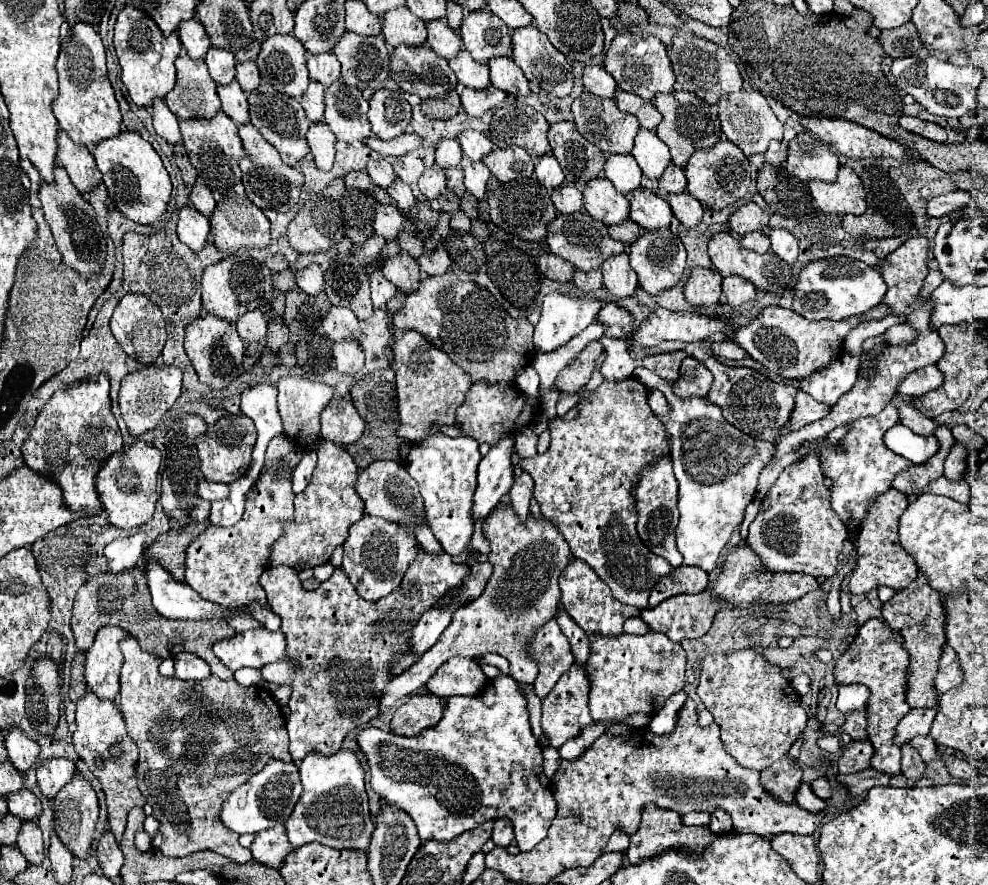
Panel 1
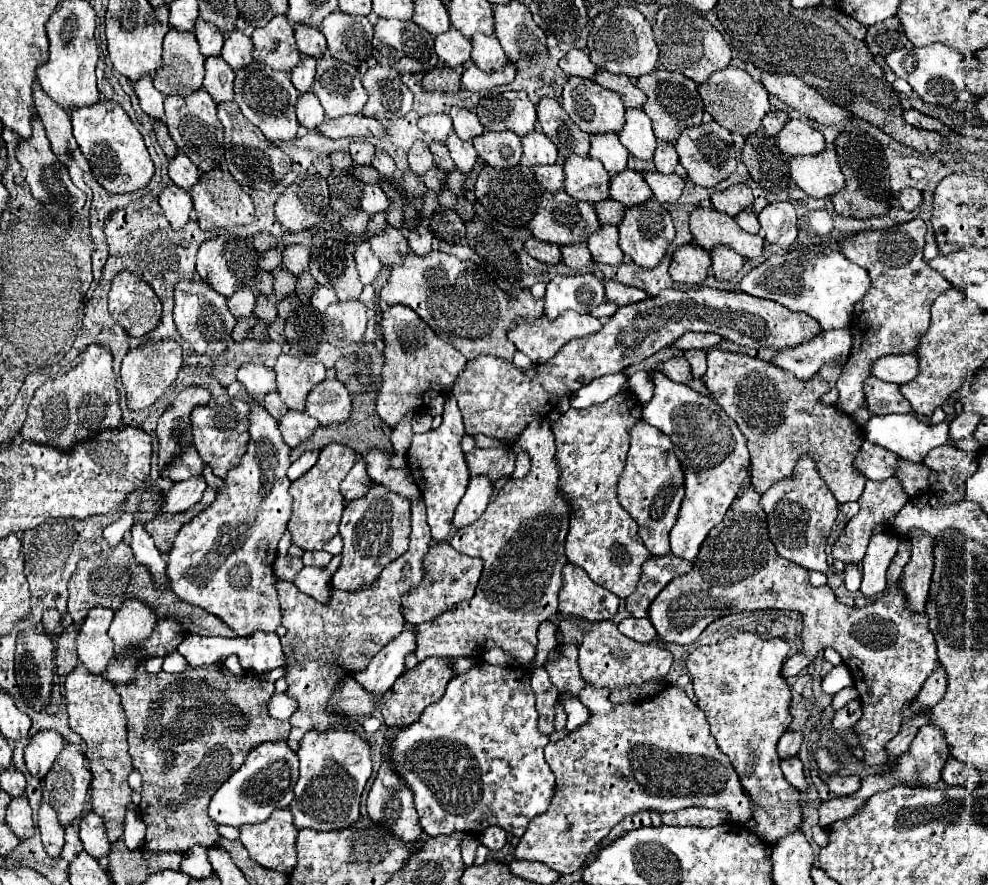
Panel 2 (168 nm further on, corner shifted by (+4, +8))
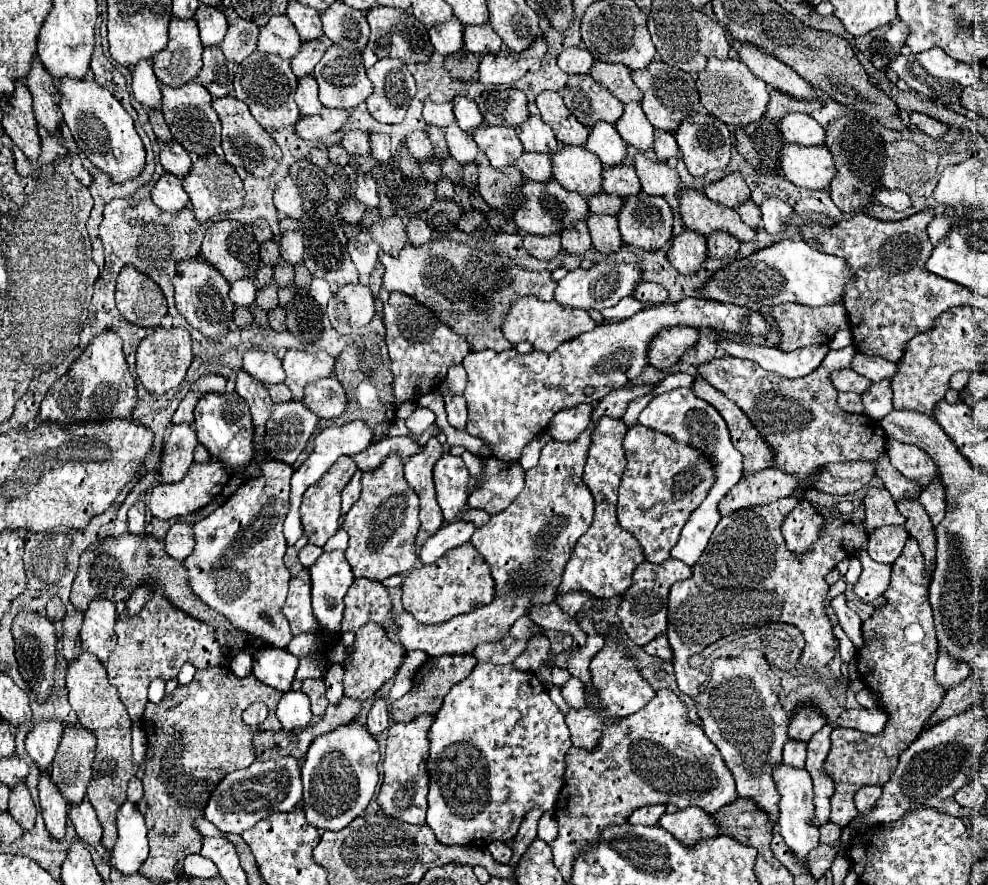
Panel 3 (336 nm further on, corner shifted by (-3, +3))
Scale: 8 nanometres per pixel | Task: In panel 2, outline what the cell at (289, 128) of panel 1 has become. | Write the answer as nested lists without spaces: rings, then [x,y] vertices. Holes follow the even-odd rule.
[[[253,61],[245,67],[239,69],[235,75],[235,101],[241,107],[243,115],[257,127],[261,129],[261,133],[269,139],[269,141],[287,141],[293,139],[297,133],[297,117],[295,117],[295,103],[297,103],[297,89],[291,83],[291,75],[289,73],[281,73],[277,69],[269,69],[269,65],[253,65]]]

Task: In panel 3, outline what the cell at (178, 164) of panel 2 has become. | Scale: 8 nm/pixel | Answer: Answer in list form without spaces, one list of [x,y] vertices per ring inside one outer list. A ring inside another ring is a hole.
[[[172,140],[168,144],[162,144],[160,162],[162,162],[162,166],[164,166],[166,172],[178,176],[180,180],[186,178],[190,174],[190,168],[192,168],[190,154],[176,140]]]

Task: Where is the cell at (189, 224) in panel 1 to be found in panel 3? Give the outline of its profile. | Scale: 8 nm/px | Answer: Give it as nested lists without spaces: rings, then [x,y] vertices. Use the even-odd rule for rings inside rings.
[[[164,174],[156,186],[152,188],[152,200],[154,204],[164,212],[180,212],[188,206],[188,194],[182,186],[180,178],[172,178],[172,174]]]

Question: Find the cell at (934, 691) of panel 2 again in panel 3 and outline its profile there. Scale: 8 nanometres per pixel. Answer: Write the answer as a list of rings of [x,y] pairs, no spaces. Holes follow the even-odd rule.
[[[940,652],[938,660],[936,660],[938,686],[942,686],[944,690],[950,690],[950,688],[962,684],[970,674],[972,674],[972,670],[968,670],[968,666],[964,666],[962,662],[954,662],[952,658],[948,658],[948,654]]]

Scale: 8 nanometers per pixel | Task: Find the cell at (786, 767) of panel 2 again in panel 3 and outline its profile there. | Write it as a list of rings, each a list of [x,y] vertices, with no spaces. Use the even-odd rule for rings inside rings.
[[[788,740],[784,746],[784,764],[792,768],[804,768],[806,762],[806,744]]]

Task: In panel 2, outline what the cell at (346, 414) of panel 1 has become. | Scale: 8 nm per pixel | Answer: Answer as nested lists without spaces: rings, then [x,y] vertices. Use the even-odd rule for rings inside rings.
[[[325,379],[313,387],[307,397],[305,411],[315,417],[321,425],[347,421],[351,413],[351,397],[345,385],[337,379]]]

